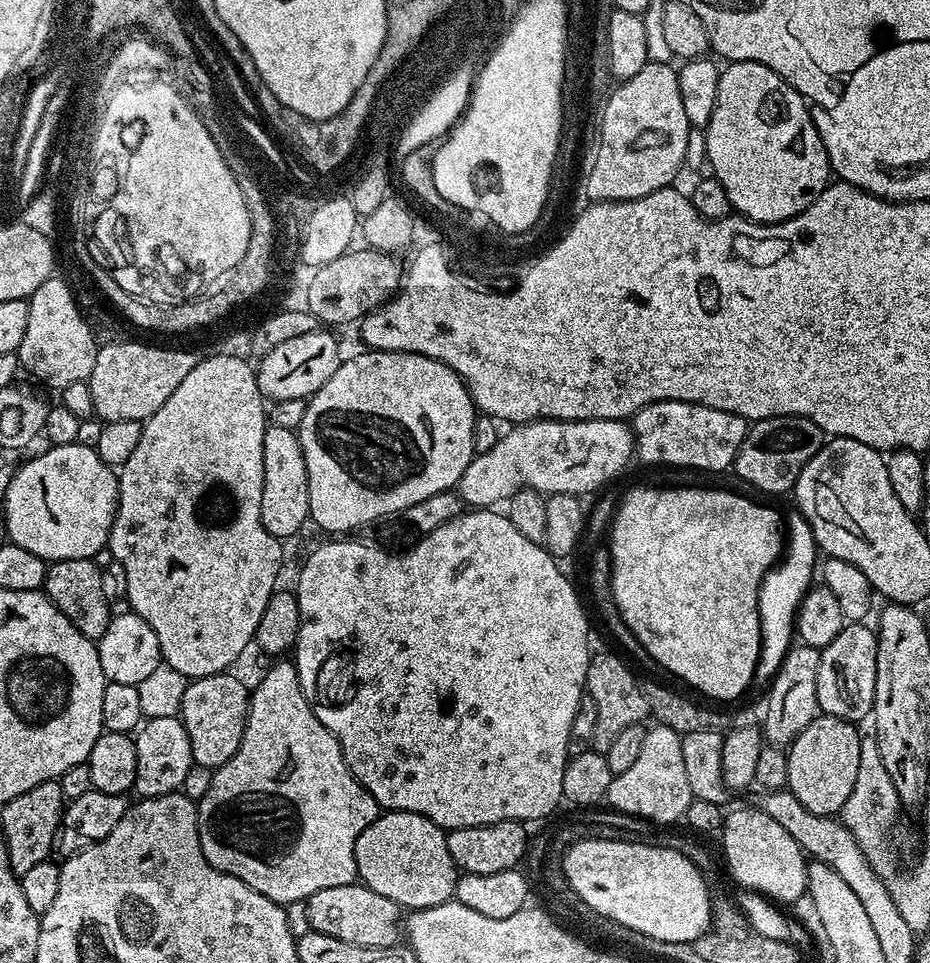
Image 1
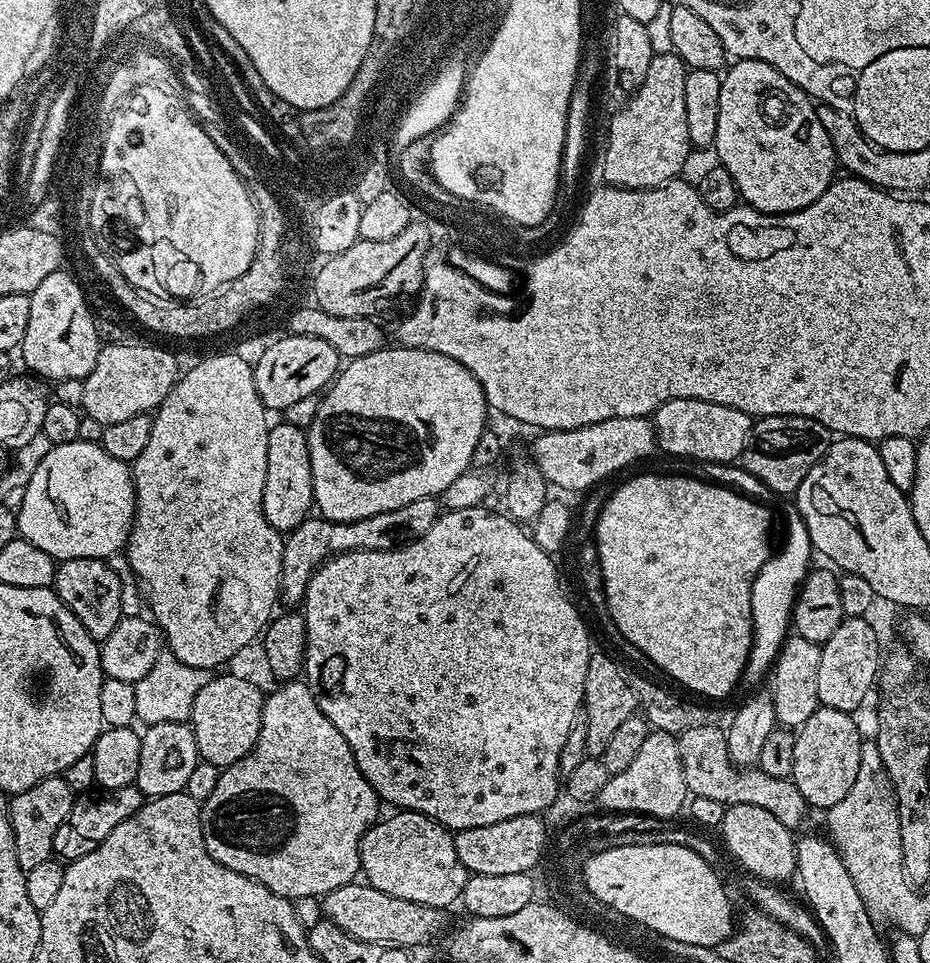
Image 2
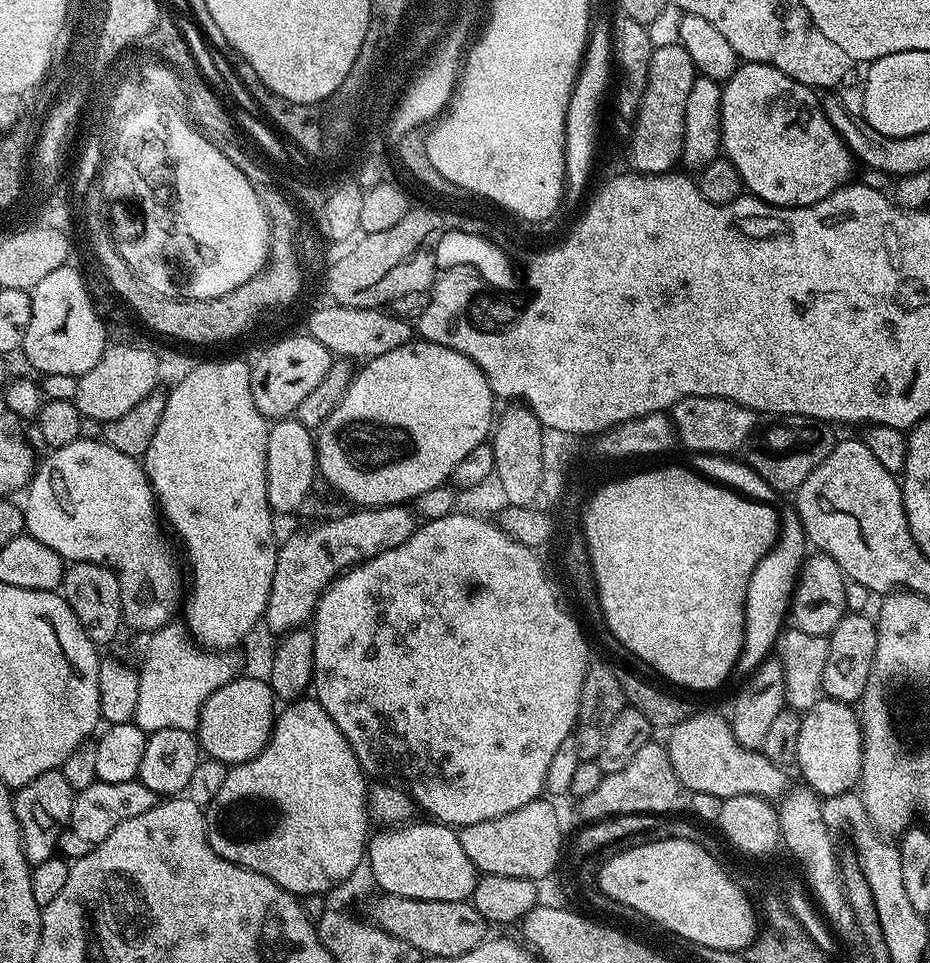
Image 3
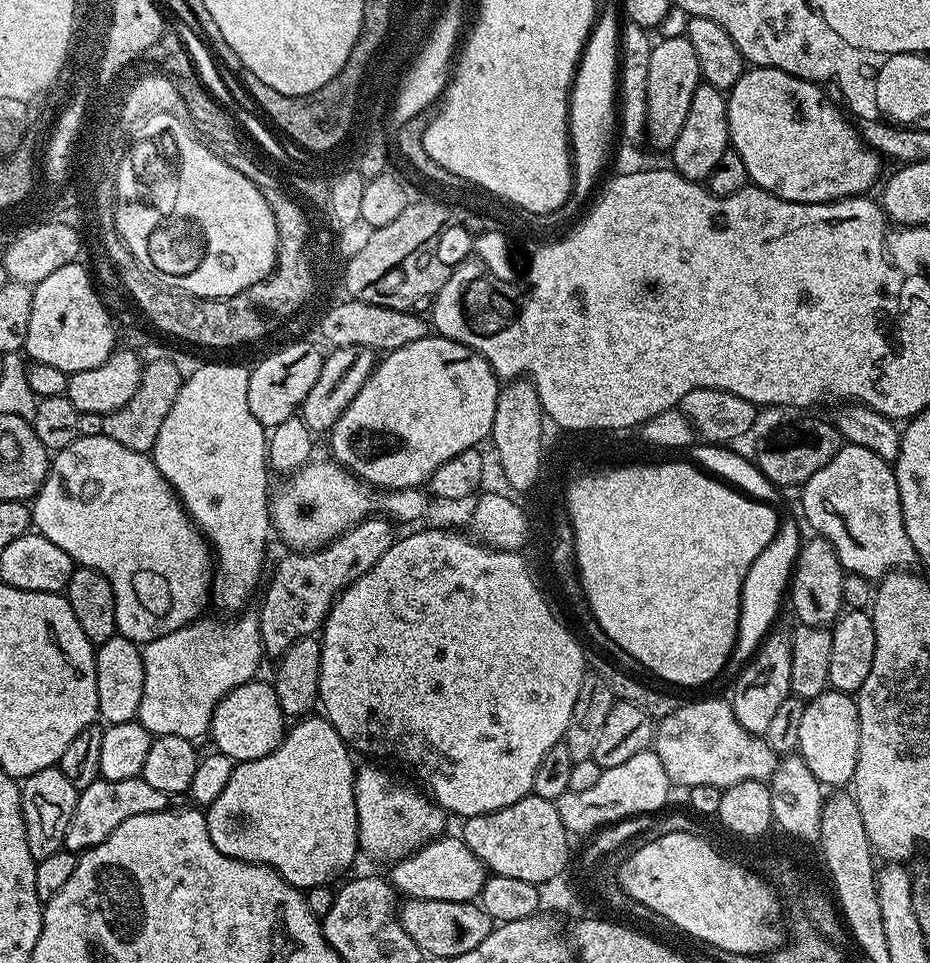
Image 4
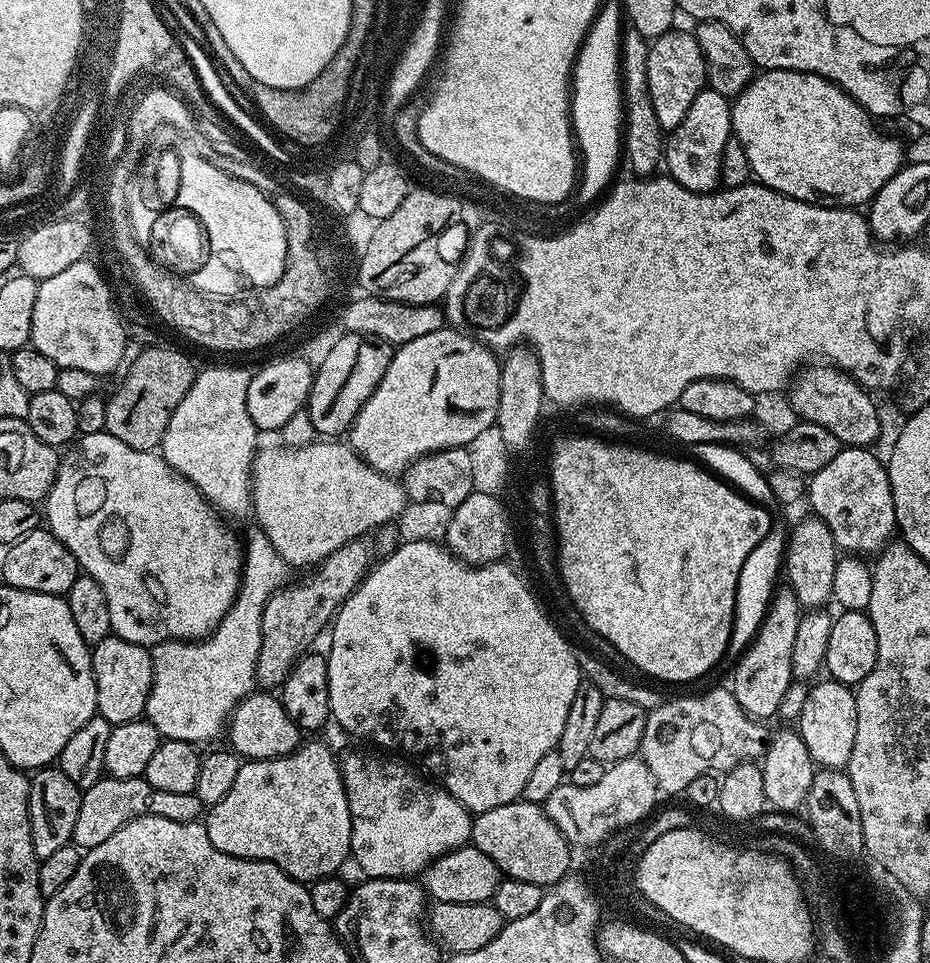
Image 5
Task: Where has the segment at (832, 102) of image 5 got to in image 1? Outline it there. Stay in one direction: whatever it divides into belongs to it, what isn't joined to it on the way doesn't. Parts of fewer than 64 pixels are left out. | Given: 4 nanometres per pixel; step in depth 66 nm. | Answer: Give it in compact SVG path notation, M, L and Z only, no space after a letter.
M734 60L727 67L720 73L714 114L710 114L710 122L702 132L711 175L722 182L733 213L759 224L777 224L794 218L809 208L830 183L828 152L823 148L809 105L774 70L758 62Z

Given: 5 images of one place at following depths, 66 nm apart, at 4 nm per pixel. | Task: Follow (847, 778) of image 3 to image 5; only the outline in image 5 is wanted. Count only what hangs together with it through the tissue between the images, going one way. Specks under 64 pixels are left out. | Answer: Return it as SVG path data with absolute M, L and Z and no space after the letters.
M820 678L809 687L806 706L798 721L798 731L806 750L810 750L813 765L820 768L847 769L850 750L854 750L854 734L858 730L856 694L849 685L831 678Z

